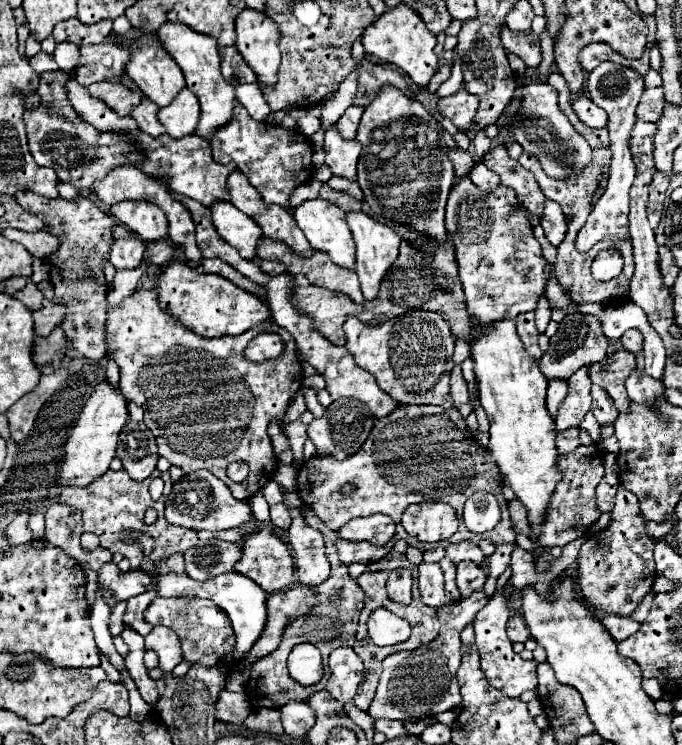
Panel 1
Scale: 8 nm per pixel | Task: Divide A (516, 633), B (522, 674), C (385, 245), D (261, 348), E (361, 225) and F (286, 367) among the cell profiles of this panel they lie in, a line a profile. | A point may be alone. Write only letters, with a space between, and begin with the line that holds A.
A
B
C E
D
F

